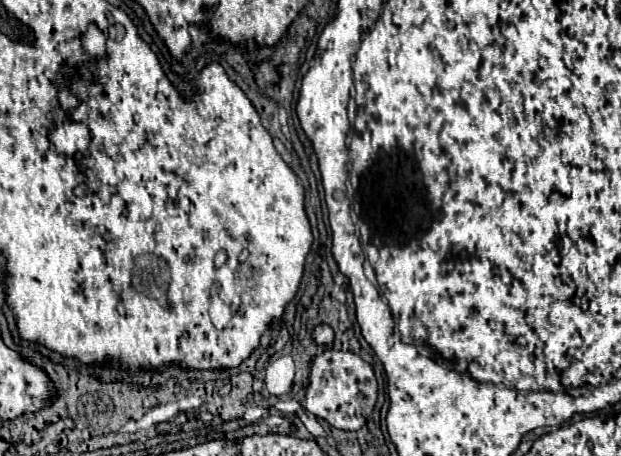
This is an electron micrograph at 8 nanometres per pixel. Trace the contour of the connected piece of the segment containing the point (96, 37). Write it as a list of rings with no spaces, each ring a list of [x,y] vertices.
[[[91,23],[88,26],[87,33],[85,35],[86,40],[84,47],[85,49],[93,54],[105,54],[106,53],[106,37],[98,29],[98,27]]]

